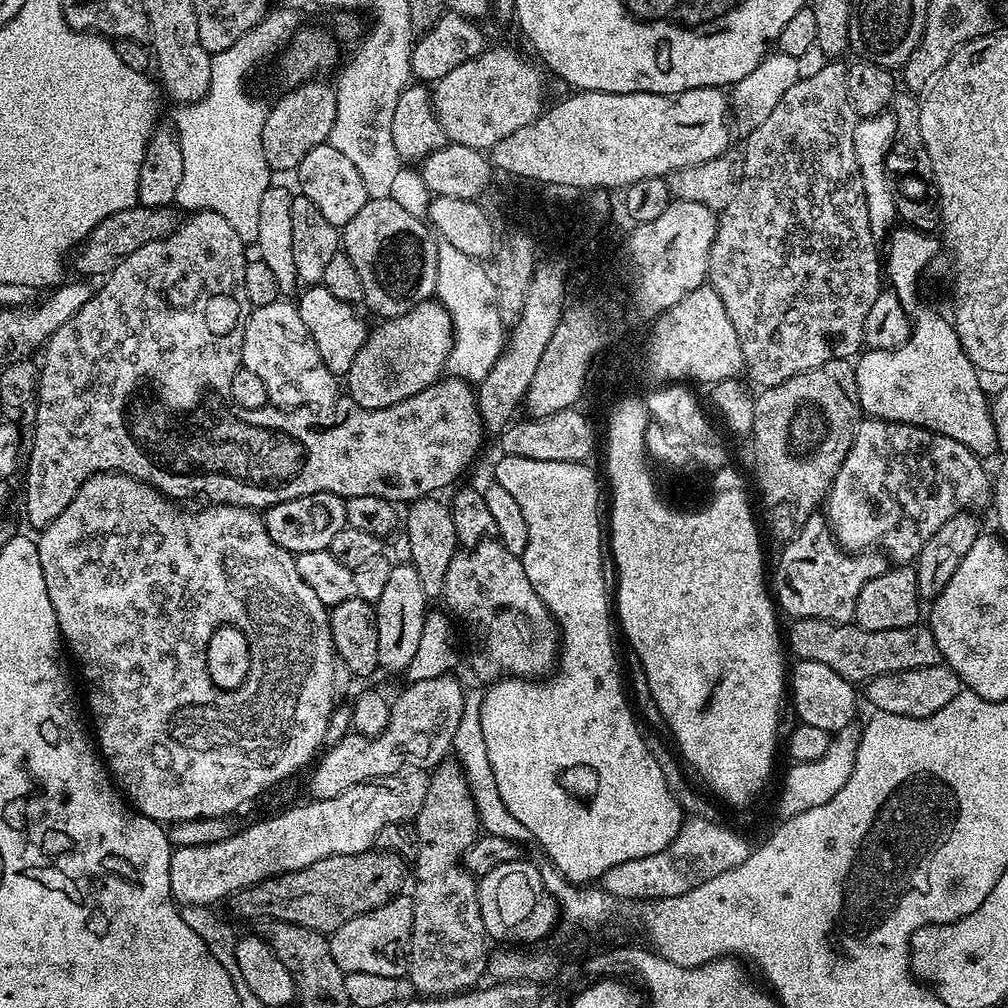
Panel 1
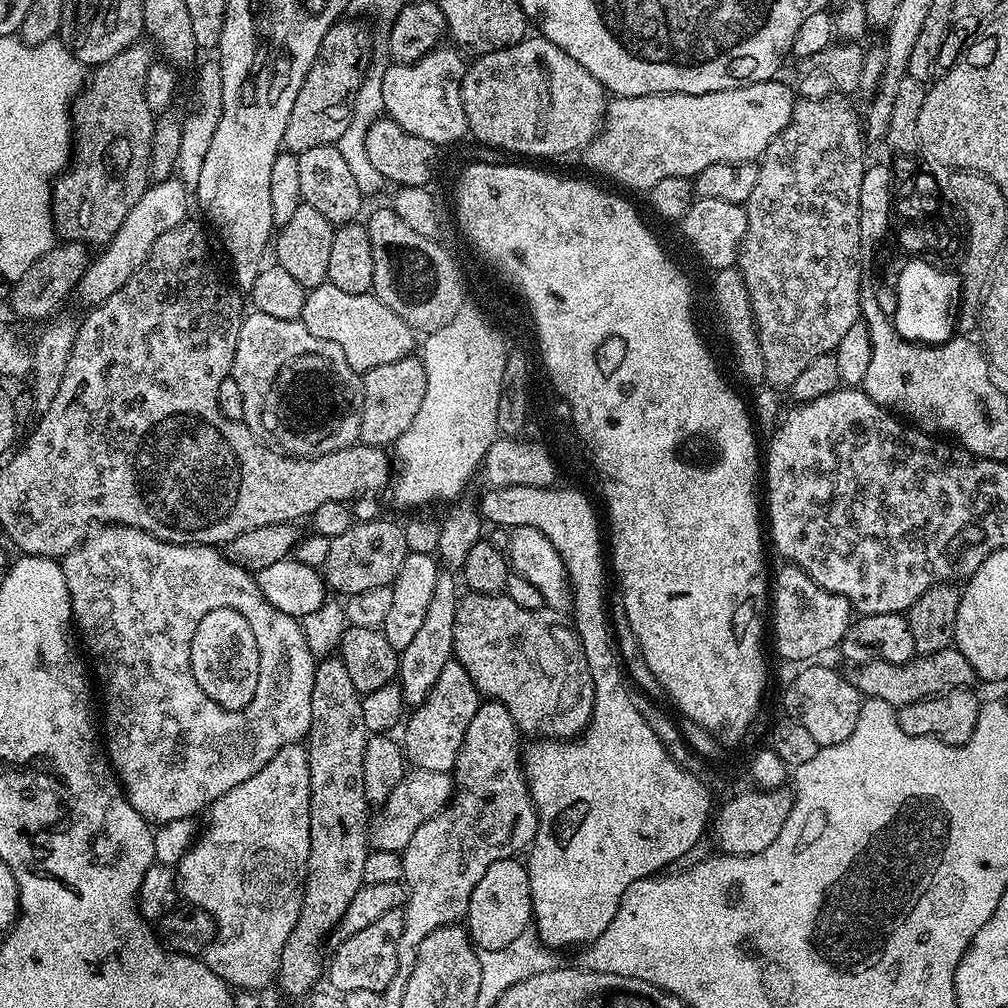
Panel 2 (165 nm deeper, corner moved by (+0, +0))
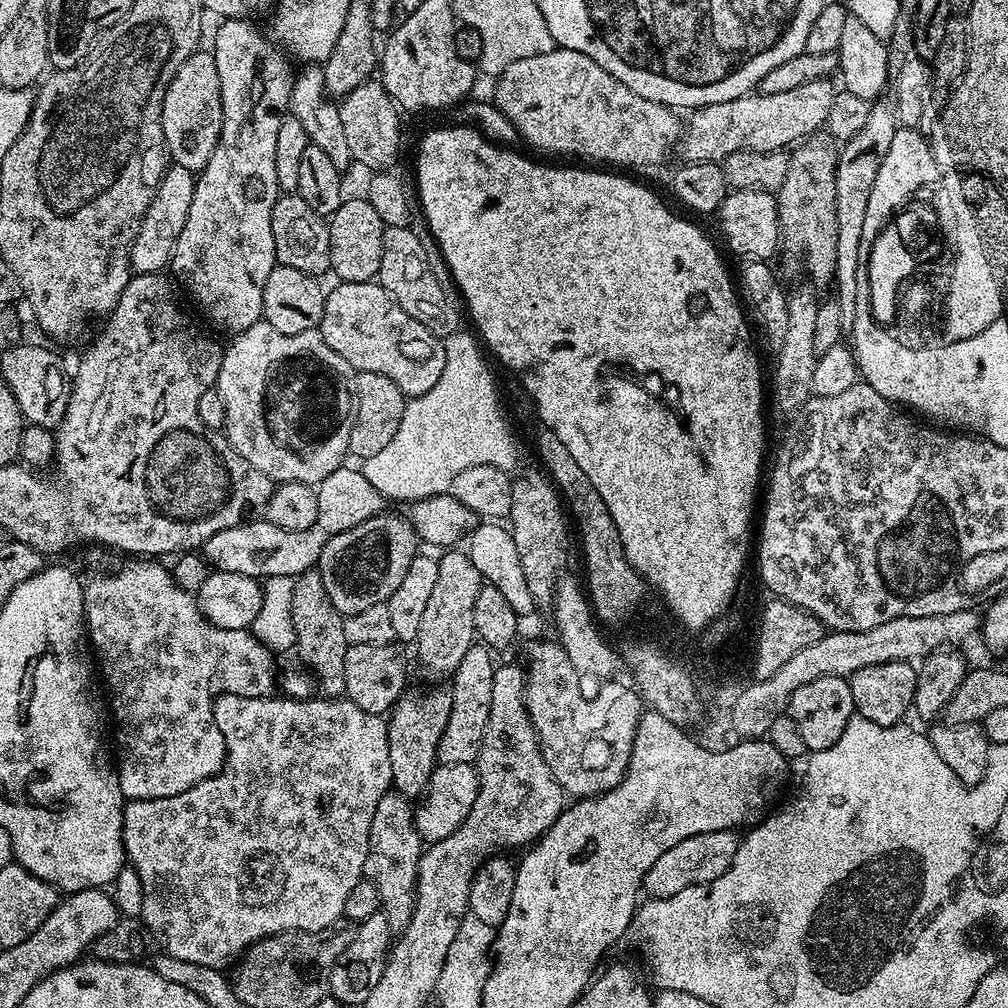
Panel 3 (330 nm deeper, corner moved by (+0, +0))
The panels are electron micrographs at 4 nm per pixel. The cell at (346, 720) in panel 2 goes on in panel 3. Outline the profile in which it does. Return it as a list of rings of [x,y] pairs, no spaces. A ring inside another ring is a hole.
[[[319,570],[304,572],[300,576],[293,579],[293,626],[296,635],[296,644],[294,647],[295,654],[300,655],[300,660],[305,669],[314,677],[315,683],[318,685],[325,697],[340,698],[344,696],[344,671],[346,670],[346,650],[348,643],[346,642],[346,630],[344,629],[344,617],[334,606],[334,602],[330,602],[330,594],[326,594],[326,586],[322,582],[322,574]]]

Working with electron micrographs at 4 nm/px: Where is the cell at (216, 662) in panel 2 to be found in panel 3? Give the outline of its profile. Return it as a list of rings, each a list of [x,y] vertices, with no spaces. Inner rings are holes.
[[[225,692],[216,697],[212,709],[214,722],[222,730],[226,742],[224,765],[215,776],[206,778],[182,794],[170,798],[128,800],[124,806],[122,842],[127,863],[141,880],[142,908],[139,919],[161,944],[163,955],[182,958],[182,962],[198,962],[198,966],[210,966],[221,970],[235,965],[244,951],[267,936],[279,936],[282,932],[317,932],[333,927],[336,919],[344,916],[346,897],[364,875],[366,850],[370,842],[370,822],[374,822],[374,810],[378,802],[392,788],[390,774],[390,742],[388,722],[384,716],[375,716],[366,710],[358,710],[354,702],[346,698],[261,698],[239,696]]]

